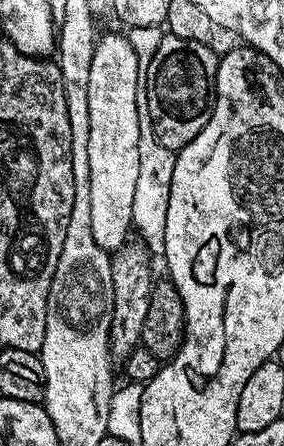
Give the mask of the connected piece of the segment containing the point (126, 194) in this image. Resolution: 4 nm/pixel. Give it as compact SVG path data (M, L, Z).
M109 33L100 38L91 59L91 79L87 83L89 138L89 202L91 235L107 251L118 249L133 229L131 203L135 203L135 183L139 176L139 111L137 95L143 85L143 67L128 36Z

